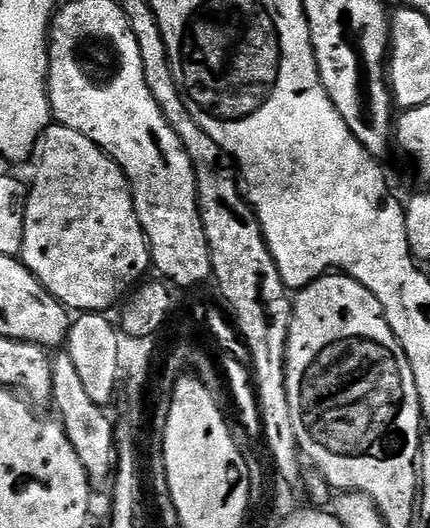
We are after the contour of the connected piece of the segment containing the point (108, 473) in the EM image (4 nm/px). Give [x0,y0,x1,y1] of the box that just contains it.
[51,351,115,486]

